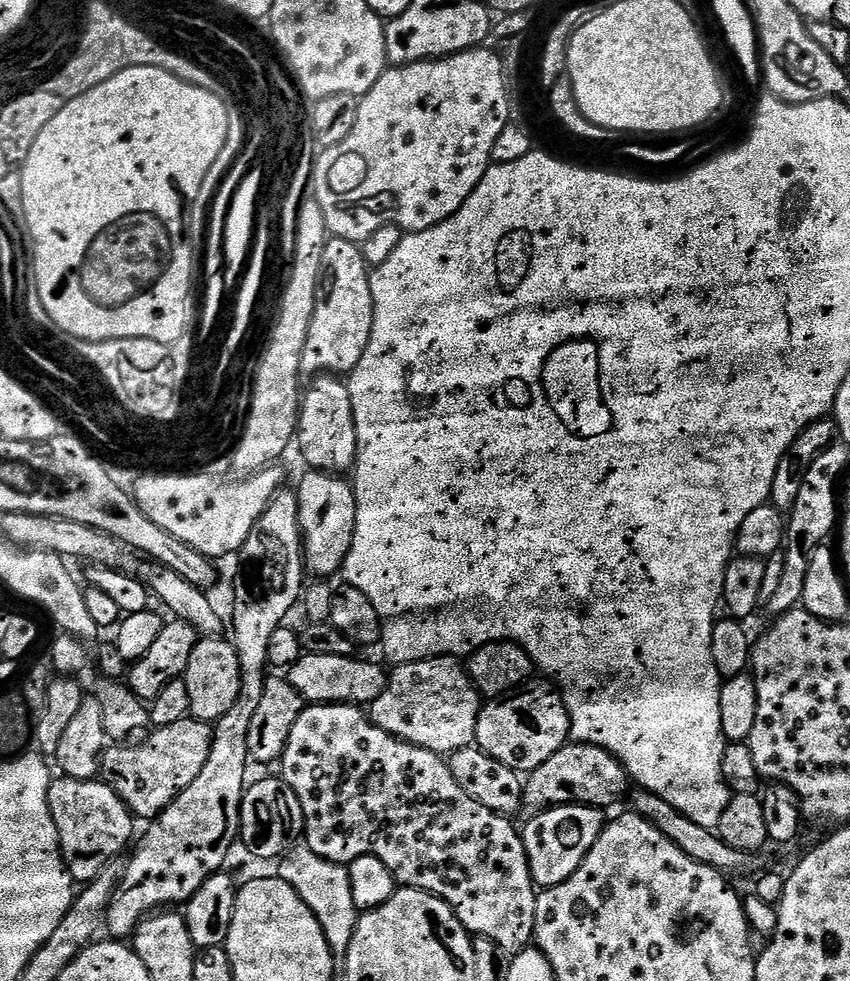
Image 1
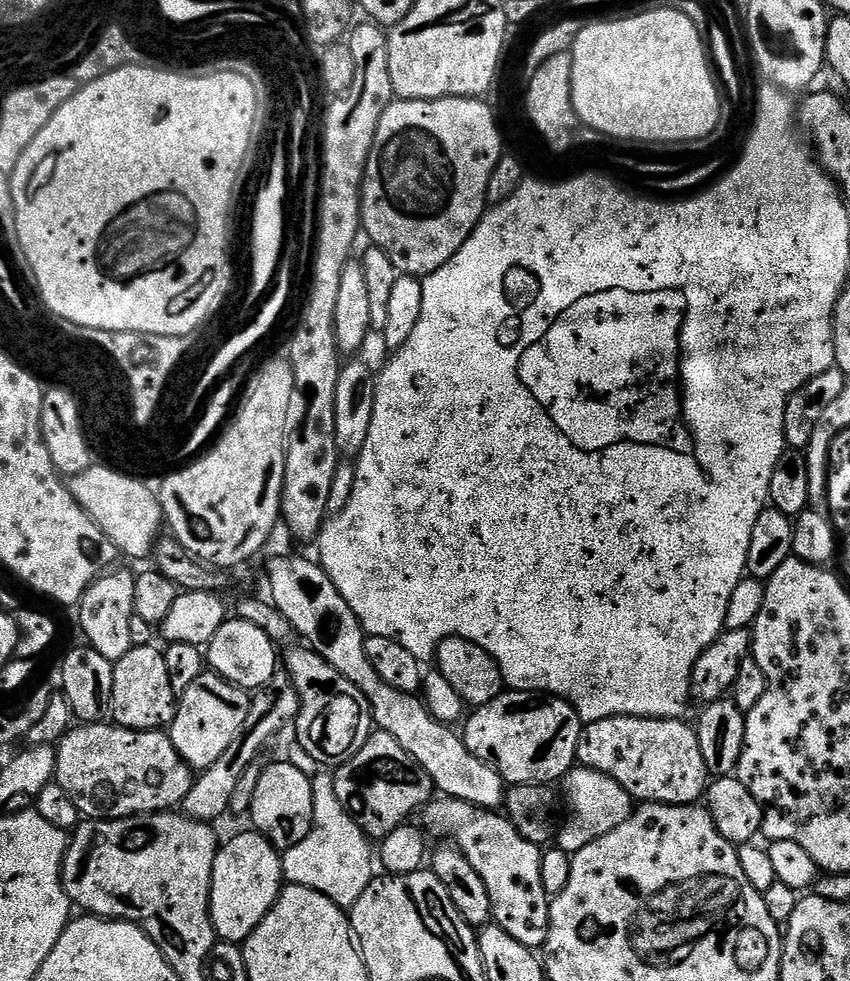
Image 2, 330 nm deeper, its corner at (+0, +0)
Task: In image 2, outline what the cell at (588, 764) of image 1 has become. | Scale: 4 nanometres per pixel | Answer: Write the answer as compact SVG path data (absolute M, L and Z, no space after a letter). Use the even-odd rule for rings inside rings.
M615 716L614 718L599 720L598 722L587 725L584 733L580 735L576 759L583 767L593 768L610 778L614 778L614 782L618 782L618 786L622 786L631 794L633 801L647 802L650 804L696 804L699 801L699 796L701 799L707 793L710 777L708 775L708 767L706 766L706 758L702 758L702 746L698 746L695 727L691 723L689 725L684 723L685 721L683 719L654 720L650 716Z

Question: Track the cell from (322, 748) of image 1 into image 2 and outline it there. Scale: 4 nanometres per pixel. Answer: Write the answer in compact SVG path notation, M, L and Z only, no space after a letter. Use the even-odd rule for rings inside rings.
M452 796L433 798L422 809L423 816L423 827L429 833L432 831L436 836L445 836L448 839L445 841L459 848L466 862L478 870L478 878L486 882L486 890L490 894L492 920L499 928L506 930L510 938L518 938L522 946L543 949L548 937L550 898L542 886L541 845L522 838L522 834L518 834L516 827L508 821L507 815L455 800Z

